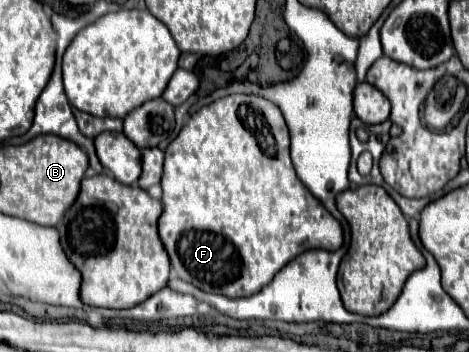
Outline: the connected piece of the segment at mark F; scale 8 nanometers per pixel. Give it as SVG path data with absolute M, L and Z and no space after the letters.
M230 94L224 96L204 108L200 108L190 120L188 124L180 130L180 134L176 136L174 142L168 144L166 148L166 160L164 160L164 174L162 174L162 204L164 204L164 214L160 216L160 224L158 224L158 232L160 238L164 242L164 248L172 260L172 268L176 270L176 274L194 284L196 288L204 290L204 292L214 292L214 294L224 294L228 298L240 298L240 296L252 296L258 290L262 290L268 282L272 282L272 278L276 276L278 270L282 270L292 258L296 258L298 254L312 250L312 248L320 248L320 250L338 250L344 244L344 234L342 234L342 226L340 222L324 208L324 204L310 194L310 190L300 182L300 178L294 172L292 160L290 160L290 136L288 136L288 126L284 122L284 116L280 112L280 108L260 96L248 96L248 94Z

